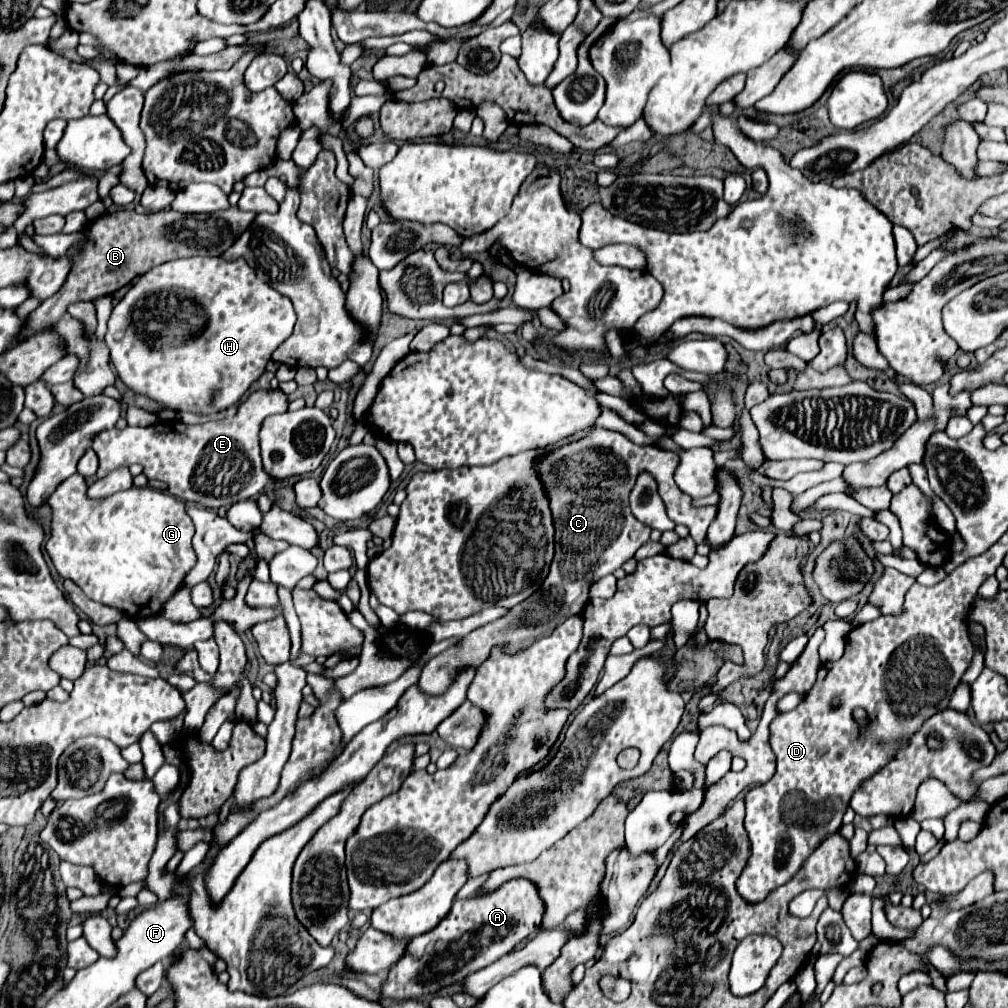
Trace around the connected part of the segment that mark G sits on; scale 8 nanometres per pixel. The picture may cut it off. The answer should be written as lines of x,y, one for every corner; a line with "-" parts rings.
80,474
64,480
56,492
48,498
52,508
50,538
46,552
62,578
70,578
84,594
100,604
118,608
132,620
142,620
160,614
164,604
180,590
184,576
196,564
196,552
192,548
192,520
186,516
184,502
154,488
124,490
101,499
86,496
86,482

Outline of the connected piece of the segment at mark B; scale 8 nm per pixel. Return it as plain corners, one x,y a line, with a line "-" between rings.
122,208
102,214
80,230
86,240
80,246
68,248
72,268
64,286
28,316
24,334
32,334
52,324
54,320
60,320
68,304
78,300
94,300
98,296
110,296
122,286
130,284
136,276
146,274
150,268
162,262
190,256
222,256
250,226
252,220
254,214
242,212
238,208
226,208
212,214
180,214
174,210
164,210
150,216

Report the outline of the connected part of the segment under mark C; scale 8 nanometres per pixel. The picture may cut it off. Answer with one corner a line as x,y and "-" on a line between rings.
596,428
584,440
562,446
544,456
538,466
540,478
544,478
544,486
548,488
556,528
556,554
550,564
550,572
542,586
530,598
510,608
506,616
476,628
456,646
440,652
424,666
418,686
428,696
444,694
460,670
474,666
478,668
484,660
488,660
492,648
502,648
506,654
526,650
536,640
552,634
560,622
584,610
590,586
602,576
618,570
650,538
650,526
638,522
628,504
630,490
634,488
640,472
654,476
658,494
666,506
666,514
676,524
686,524
692,538
698,542
692,564
698,568
706,568
708,564
706,556
711,551
710,547
700,542
704,542
706,530
716,518
716,506
694,508
692,498
688,498
688,494
676,486
672,478
676,470
676,454
660,450
658,446
636,446
620,432

